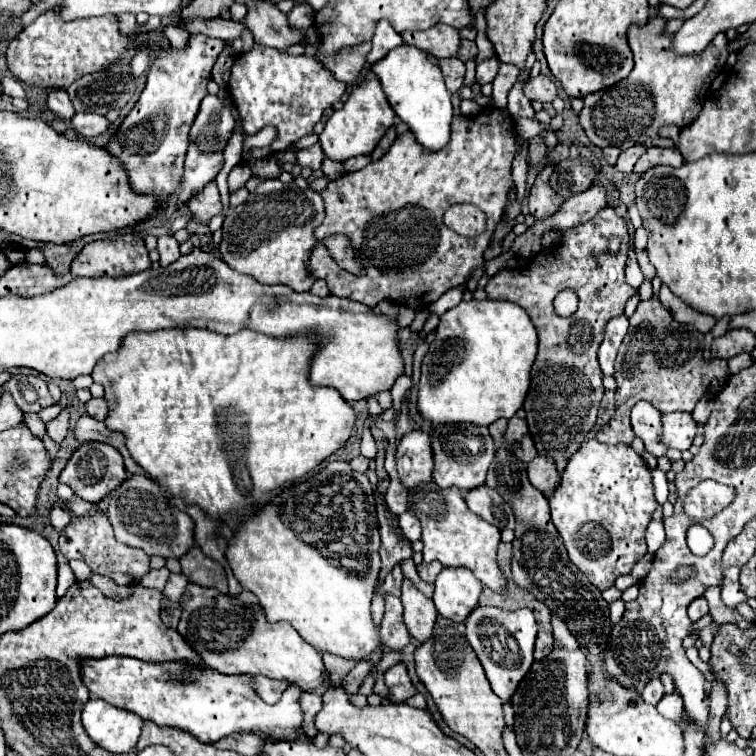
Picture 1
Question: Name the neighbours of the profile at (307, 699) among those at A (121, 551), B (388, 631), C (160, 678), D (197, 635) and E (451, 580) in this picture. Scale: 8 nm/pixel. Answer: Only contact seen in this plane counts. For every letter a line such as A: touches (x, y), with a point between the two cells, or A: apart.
A: apart
B: apart
C: touches (301, 710)
D: touches (313, 692)
E: apart

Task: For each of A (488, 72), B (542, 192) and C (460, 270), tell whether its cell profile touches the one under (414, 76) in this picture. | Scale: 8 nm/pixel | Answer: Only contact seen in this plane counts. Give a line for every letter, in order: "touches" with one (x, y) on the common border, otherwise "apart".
A: apart
B: apart
C: touches (429, 148)

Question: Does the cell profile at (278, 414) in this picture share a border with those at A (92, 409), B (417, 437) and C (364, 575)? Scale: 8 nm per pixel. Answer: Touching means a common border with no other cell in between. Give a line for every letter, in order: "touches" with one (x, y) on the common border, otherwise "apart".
A: touches (107, 408)
B: apart
C: touches (269, 499)

